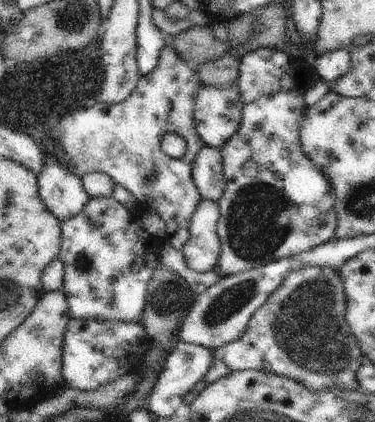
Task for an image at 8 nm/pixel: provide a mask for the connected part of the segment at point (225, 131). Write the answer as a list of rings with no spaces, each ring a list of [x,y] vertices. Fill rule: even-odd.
[[[202,85],[194,109],[194,122],[202,141],[212,148],[225,145],[241,123],[242,107],[236,85],[228,90]]]

